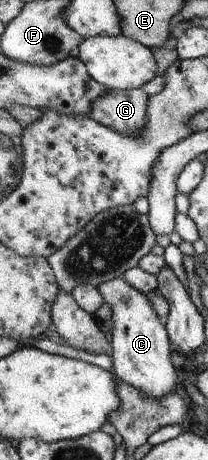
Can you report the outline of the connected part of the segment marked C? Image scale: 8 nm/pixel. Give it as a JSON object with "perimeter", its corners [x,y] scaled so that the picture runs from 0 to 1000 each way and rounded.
{"perimeter":[[[558,602],[471,617],[466,628],[534,678],[519,763],[529,807],[587,830],[769,874],[788,861],[837,852],[846,830],[865,826],[865,811],[817,783],[813,739],[784,698],[726,670],[697,639],[639,628],[596,604]]]}

